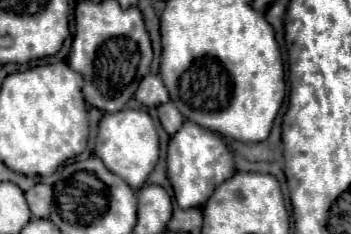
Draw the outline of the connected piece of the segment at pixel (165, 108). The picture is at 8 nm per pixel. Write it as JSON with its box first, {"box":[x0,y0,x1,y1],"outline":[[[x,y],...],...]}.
{"box":[158,102,184,136],"outline":[[[164,102],[158,106],[158,118],[162,128],[172,136],[184,122],[184,116],[180,114],[180,110],[176,110],[174,102]]]}

